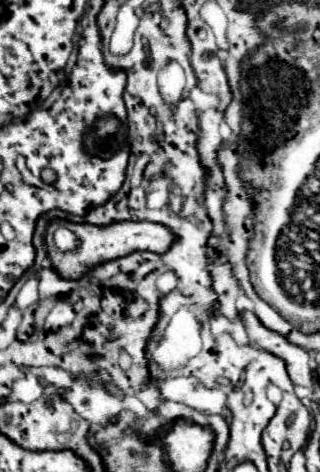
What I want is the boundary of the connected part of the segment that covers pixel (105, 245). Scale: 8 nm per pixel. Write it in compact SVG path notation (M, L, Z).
M114 221L110 225L90 225L90 223L82 223L80 225L72 225L72 229L78 233L78 237L82 239L82 247L78 251L70 251L70 253L60 253L54 243L52 243L52 233L56 229L56 223L50 223L44 235L44 243L46 243L46 253L48 259L52 263L52 269L56 269L56 273L64 279L80 279L84 277L90 269L94 269L96 265L126 257L134 251L154 251L154 253L164 253L172 241L176 239L176 235L158 223L148 223L148 221Z

